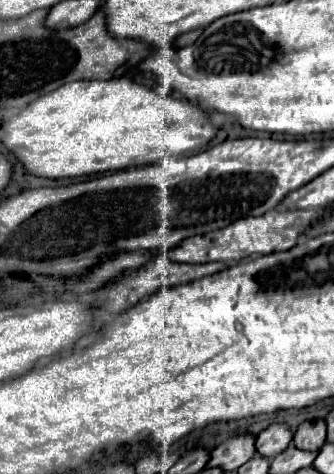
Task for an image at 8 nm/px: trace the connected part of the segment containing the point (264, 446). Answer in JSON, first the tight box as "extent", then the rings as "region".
{"extent":[256,424,292,458],"region":[[[272,424],[256,438],[256,452],[264,458],[274,458],[280,452],[284,452],[290,442],[292,442],[292,434],[288,426]]]}

